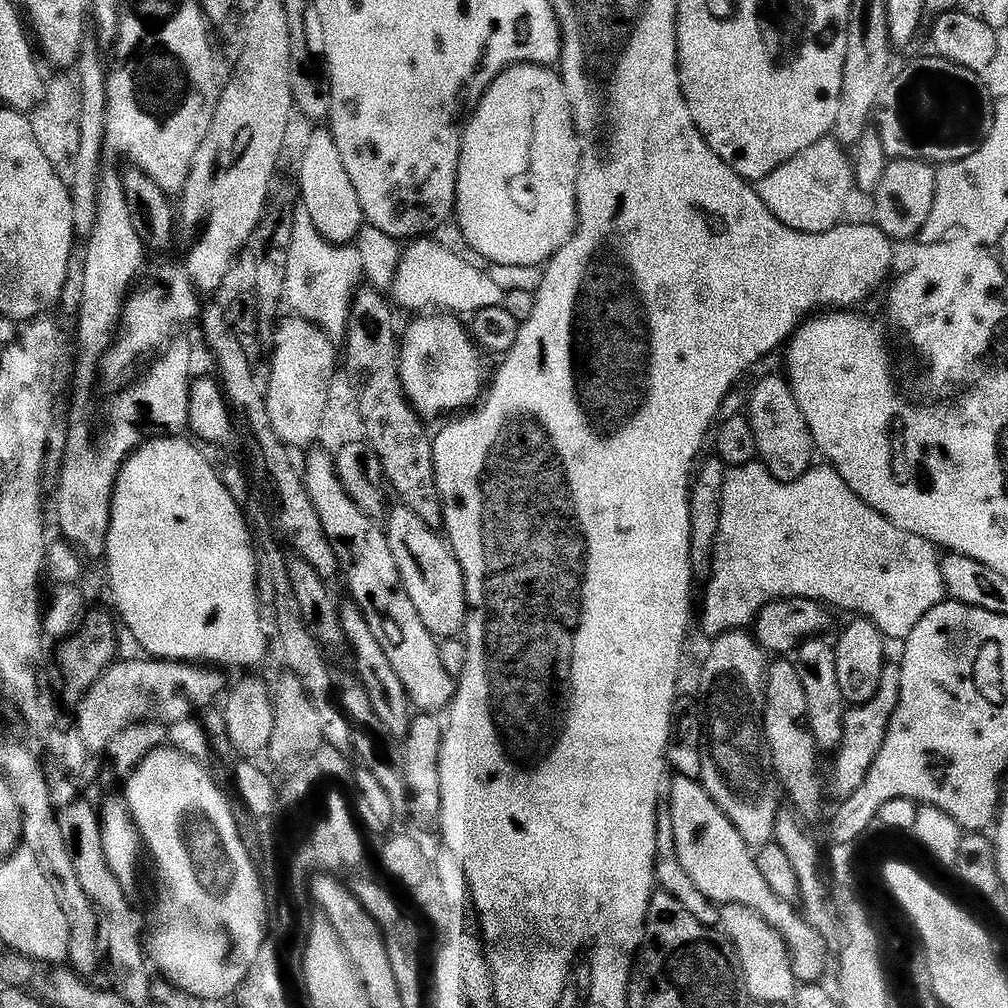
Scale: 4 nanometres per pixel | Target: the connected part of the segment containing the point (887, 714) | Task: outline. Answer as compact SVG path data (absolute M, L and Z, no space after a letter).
M885 663L878 694L874 694L874 698L868 704L855 709L855 721L853 723L851 721L845 727L844 740L834 753L836 765L832 768L832 788L840 795L840 798L852 796L866 782L868 771L878 758L878 750L882 750L882 742L886 738L888 727L894 718L894 710L900 701L901 690L902 670L899 663Z

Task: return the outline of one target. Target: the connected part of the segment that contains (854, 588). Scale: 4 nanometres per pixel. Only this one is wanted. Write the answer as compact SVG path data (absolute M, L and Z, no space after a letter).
M759 462L742 465L740 468L732 468L724 477L724 489L722 490L722 518L720 529L716 539L716 552L712 555L712 577L706 582L708 593L704 596L704 632L708 638L721 636L724 632L744 630L755 621L756 616L767 604L773 604L776 600L814 600L829 609L841 608L844 612L856 612L857 617L869 620L875 628L889 641L903 642L908 635L934 610L934 606L943 604L946 599L946 591L941 568L941 557L938 555L936 545L894 526L882 514L875 512L870 505L862 502L850 486L839 476L836 469L831 466L813 466L802 478L798 478L793 484L783 484L768 473L768 469Z

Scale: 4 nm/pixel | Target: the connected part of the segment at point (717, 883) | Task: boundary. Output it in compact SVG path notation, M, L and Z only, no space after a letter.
M677 775L671 779L670 788L671 784L668 811L674 825L675 845L679 862L691 881L717 906L742 907L763 916L783 938L793 959L792 969L797 981L802 984L819 983L828 962L828 948L823 936L807 922L805 915L796 914L795 907L787 906L772 892L759 870L753 851L703 785Z

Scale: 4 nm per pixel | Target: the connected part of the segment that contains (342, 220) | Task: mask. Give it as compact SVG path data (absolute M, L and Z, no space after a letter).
M329 129L314 131L304 146L300 156L300 190L305 215L324 239L337 246L355 241L364 225L364 214Z

